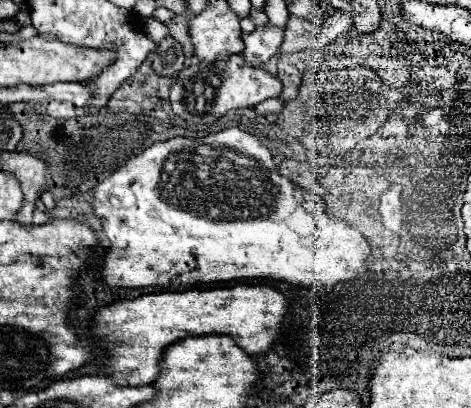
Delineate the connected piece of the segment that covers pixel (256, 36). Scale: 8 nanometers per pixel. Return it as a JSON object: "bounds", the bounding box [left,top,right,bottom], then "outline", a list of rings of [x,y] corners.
{"bounds":[244,24,284,66],"outline":[[[264,24],[260,30],[256,28],[252,34],[244,36],[244,58],[252,66],[262,66],[270,56],[274,56],[280,50],[280,44],[284,40],[284,30]]]}

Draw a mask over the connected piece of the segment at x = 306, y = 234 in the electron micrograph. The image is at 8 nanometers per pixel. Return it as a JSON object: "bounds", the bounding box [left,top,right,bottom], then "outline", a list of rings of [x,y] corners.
{"bounds":[94,128,370,288],"outline":[[[224,128],[224,130],[220,130],[220,132],[216,132],[216,134],[208,134],[208,136],[202,136],[202,138],[186,138],[186,136],[178,136],[178,138],[166,140],[166,142],[156,142],[156,144],[152,144],[152,146],[150,146],[150,148],[146,148],[140,156],[136,156],[136,158],[128,160],[122,168],[118,168],[116,172],[112,172],[106,180],[102,180],[102,182],[94,188],[94,212],[96,212],[96,216],[100,216],[100,220],[102,220],[102,228],[104,228],[104,234],[106,234],[106,238],[110,240],[110,250],[108,250],[108,254],[106,254],[106,258],[104,258],[104,264],[102,264],[102,278],[104,278],[110,286],[124,286],[124,288],[148,288],[148,286],[166,286],[166,284],[174,284],[174,282],[194,286],[194,284],[230,282],[230,280],[252,280],[252,278],[282,280],[282,282],[288,282],[288,284],[294,284],[294,286],[334,286],[334,284],[338,284],[338,282],[346,282],[346,280],[354,280],[354,278],[366,276],[366,270],[368,270],[368,266],[366,266],[366,258],[370,256],[370,244],[368,244],[368,240],[366,240],[366,238],[364,238],[364,236],[362,236],[356,228],[352,228],[348,222],[344,222],[344,220],[338,220],[338,218],[330,216],[330,214],[326,212],[326,204],[324,204],[324,200],[322,200],[320,196],[316,196],[316,194],[312,194],[312,192],[308,192],[308,190],[302,190],[300,186],[292,184],[286,176],[280,176],[280,172],[278,172],[278,170],[276,170],[276,166],[274,166],[272,154],[270,154],[270,150],[262,144],[262,140],[260,140],[258,136],[254,136],[254,134],[248,134],[248,132],[240,130],[240,128]]]}

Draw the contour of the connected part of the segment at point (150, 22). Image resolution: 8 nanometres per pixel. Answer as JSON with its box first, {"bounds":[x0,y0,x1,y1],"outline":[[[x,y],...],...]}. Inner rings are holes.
{"bounds":[144,16,170,44],"outline":[[[152,16],[144,20],[144,26],[146,26],[146,36],[148,36],[148,38],[152,38],[156,44],[160,44],[164,38],[168,38],[168,36],[170,36],[168,26],[166,26],[164,22],[160,22],[160,20],[156,20],[156,18],[152,18]]]}

